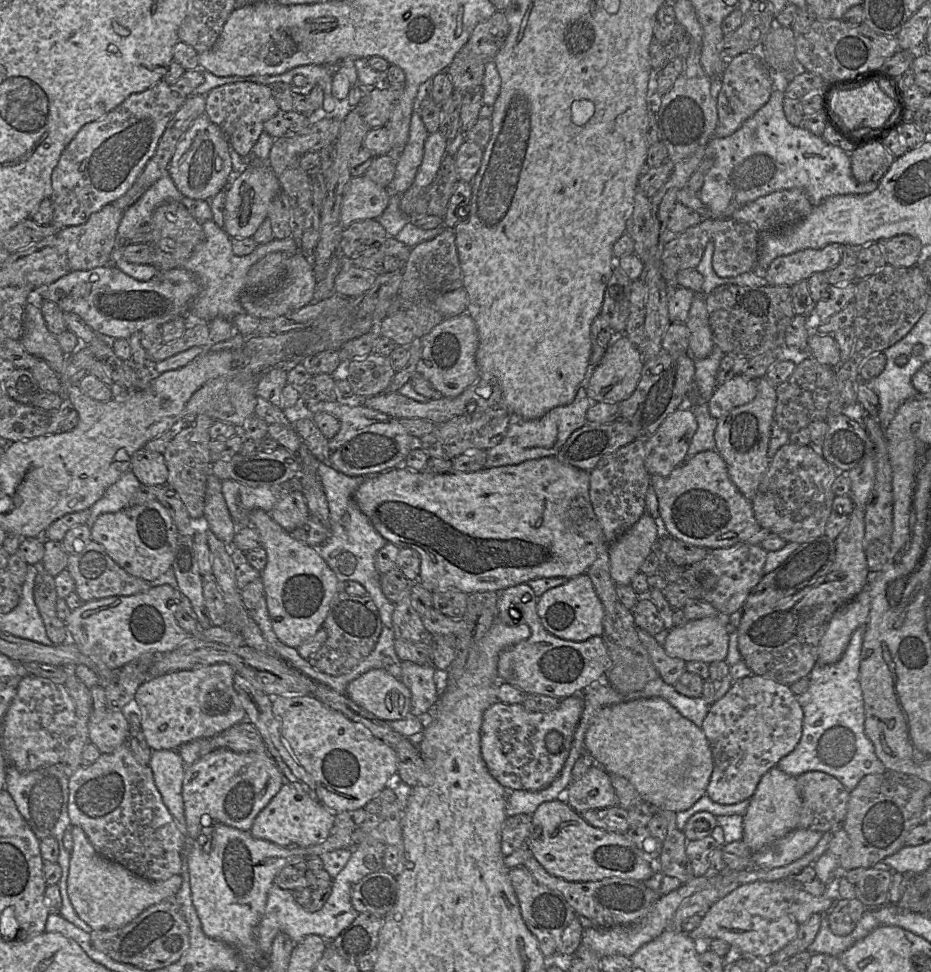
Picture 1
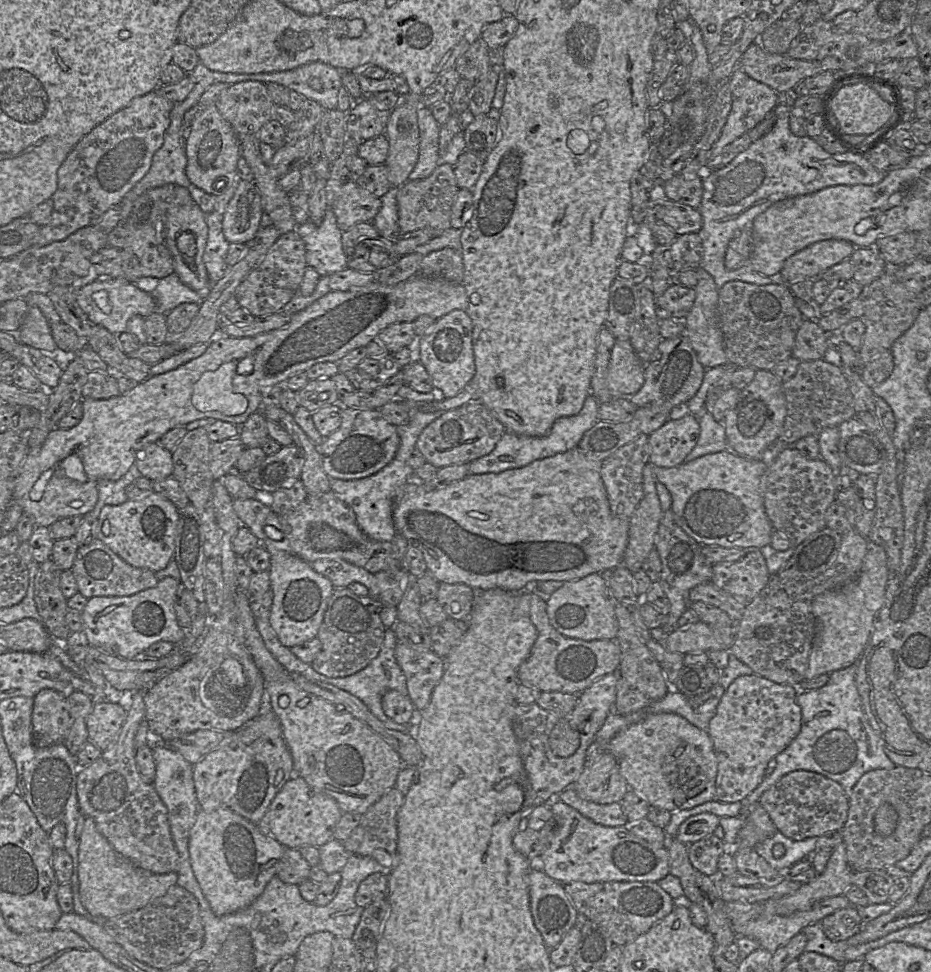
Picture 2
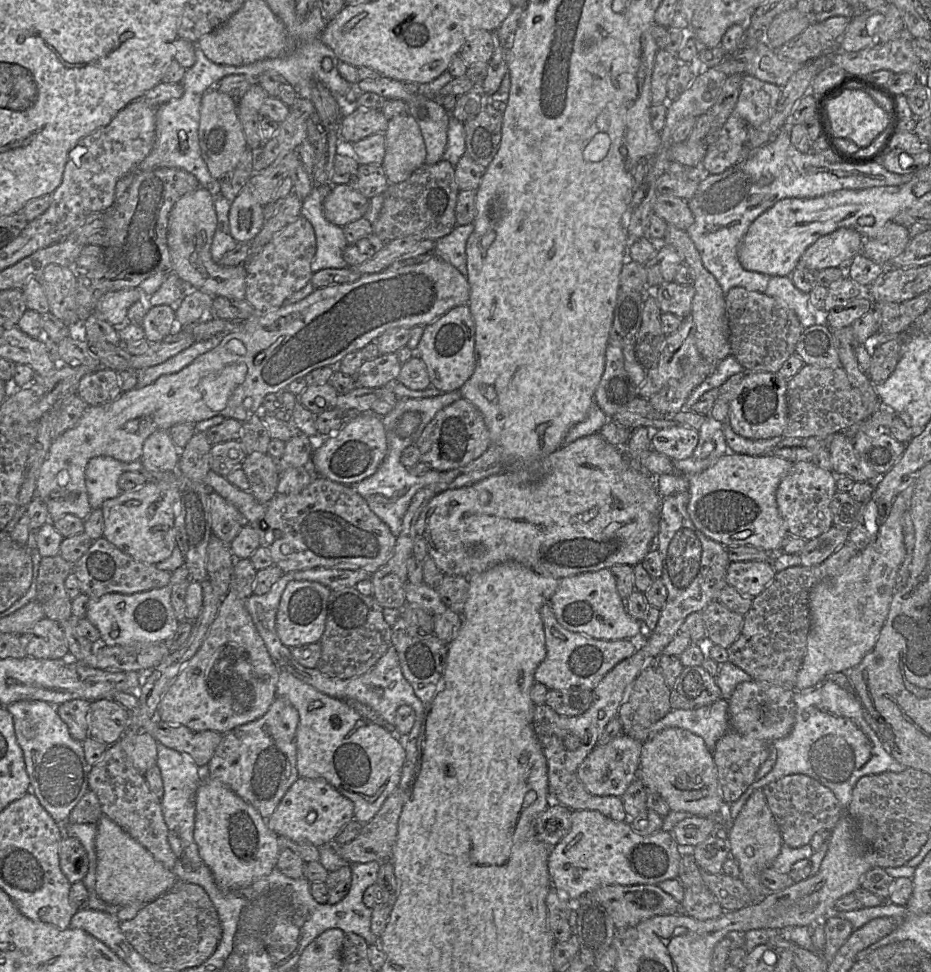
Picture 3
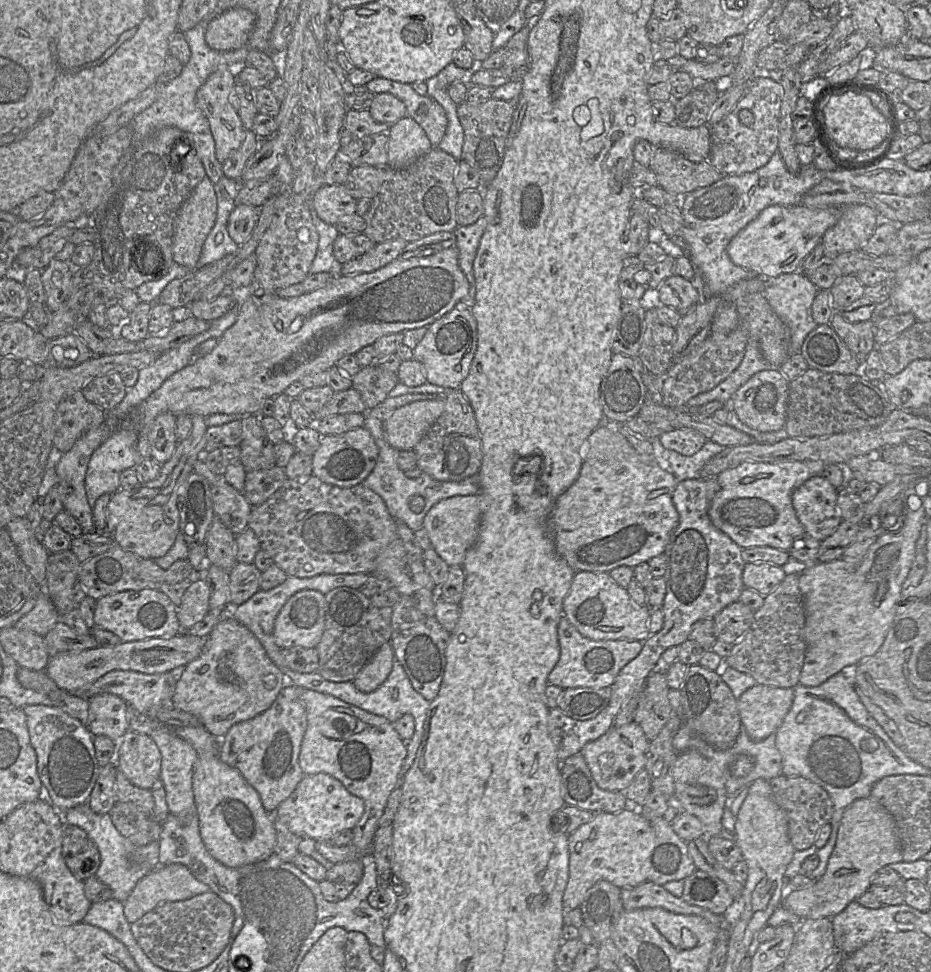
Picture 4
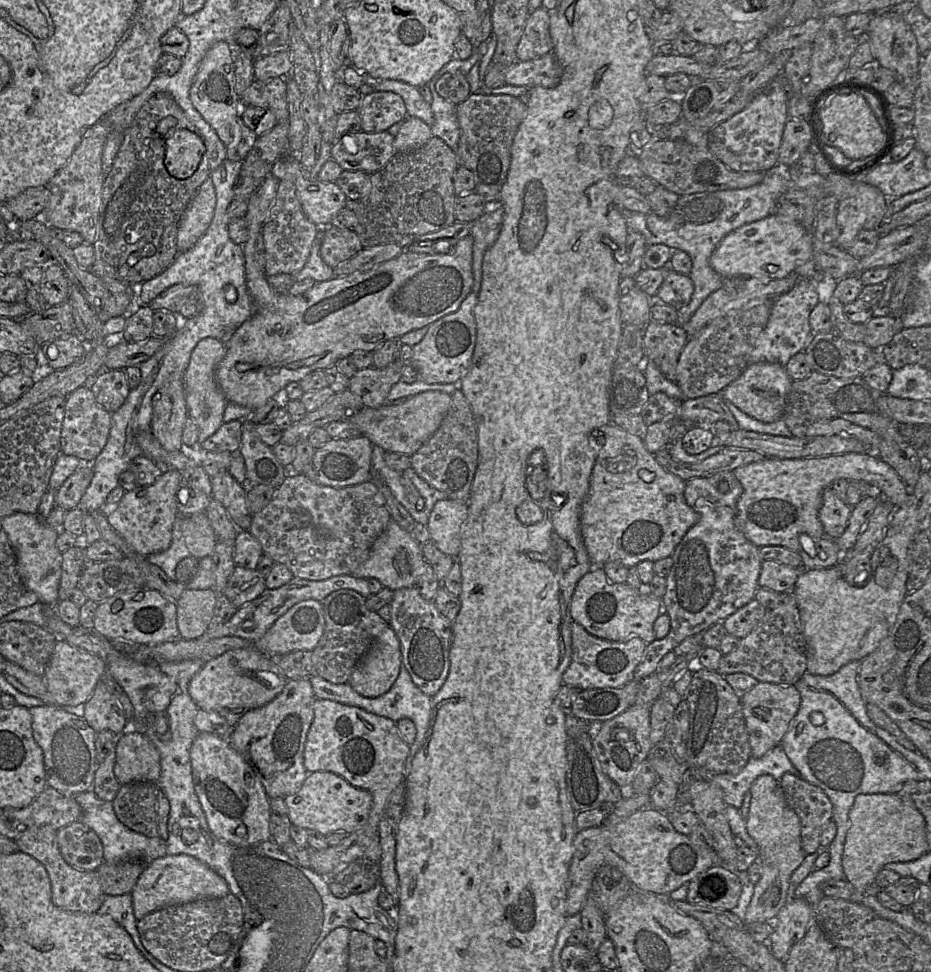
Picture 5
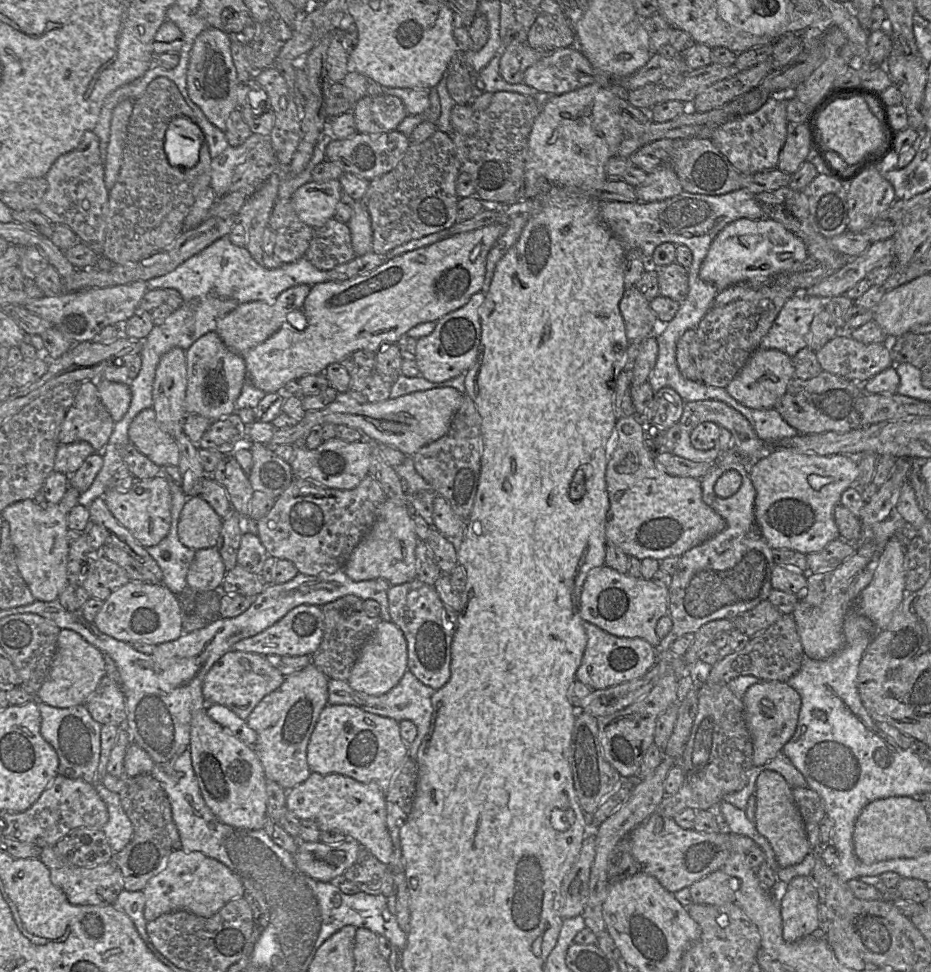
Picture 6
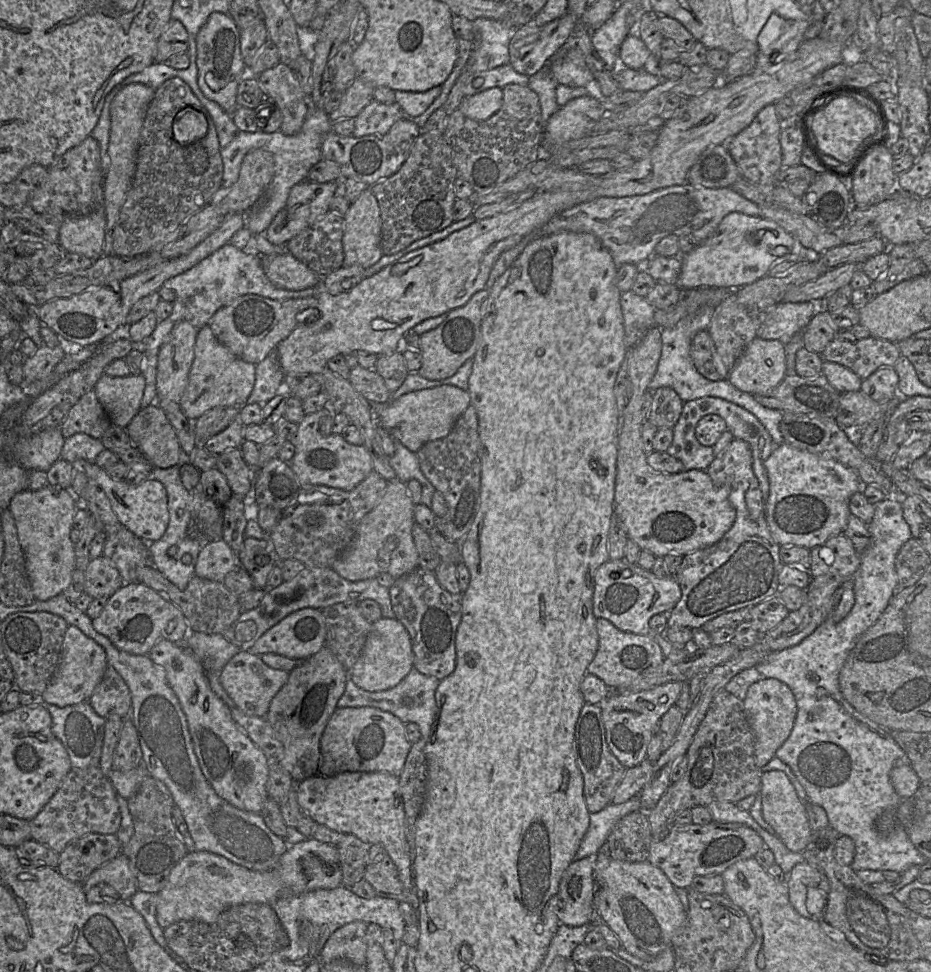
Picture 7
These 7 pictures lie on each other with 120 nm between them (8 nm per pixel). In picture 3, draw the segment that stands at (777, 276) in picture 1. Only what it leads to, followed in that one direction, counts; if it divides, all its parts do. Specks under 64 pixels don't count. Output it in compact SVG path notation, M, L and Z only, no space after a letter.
M838 228L810 245L798 264L812 272L841 267L861 252L864 239L855 230Z

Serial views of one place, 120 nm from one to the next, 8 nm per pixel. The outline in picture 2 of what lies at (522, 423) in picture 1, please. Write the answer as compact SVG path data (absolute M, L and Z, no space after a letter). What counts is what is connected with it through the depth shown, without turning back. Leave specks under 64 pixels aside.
M589 394L577 415L557 419L550 433L545 437L521 436L505 431L492 452L469 463L469 474L499 473L508 469L521 468L535 460L564 453L577 447L585 432L599 421L599 404L597 399Z

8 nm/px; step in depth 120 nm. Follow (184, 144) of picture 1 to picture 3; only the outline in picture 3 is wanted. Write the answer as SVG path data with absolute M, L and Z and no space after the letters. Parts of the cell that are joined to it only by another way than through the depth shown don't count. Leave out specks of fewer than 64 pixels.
M215 87L209 89L202 97L200 121L198 128L201 156L211 176L217 180L233 170L248 148L243 129L237 115L237 101Z

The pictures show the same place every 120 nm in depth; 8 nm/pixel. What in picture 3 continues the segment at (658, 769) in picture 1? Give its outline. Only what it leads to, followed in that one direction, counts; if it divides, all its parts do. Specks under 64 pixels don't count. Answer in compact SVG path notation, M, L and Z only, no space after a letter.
M667 728L655 734L642 743L636 778L646 789L659 793L671 811L688 812L696 817L712 818L715 827L711 836L716 836L717 830L723 828L722 815L719 811L724 801L719 788L717 767L713 753L707 749L701 737L682 728Z

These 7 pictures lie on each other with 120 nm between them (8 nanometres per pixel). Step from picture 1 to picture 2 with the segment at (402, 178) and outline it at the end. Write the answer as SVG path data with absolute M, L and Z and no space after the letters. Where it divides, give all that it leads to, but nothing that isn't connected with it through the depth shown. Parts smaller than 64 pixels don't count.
M429 107L417 110L419 129L419 156L408 180L418 180L428 177L440 164L439 133L440 124L434 118Z

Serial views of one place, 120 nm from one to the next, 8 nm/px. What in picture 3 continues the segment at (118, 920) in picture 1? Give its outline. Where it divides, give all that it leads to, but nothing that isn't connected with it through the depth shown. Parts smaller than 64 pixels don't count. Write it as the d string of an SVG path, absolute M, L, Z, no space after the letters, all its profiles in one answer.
M102 815L96 825L95 891L105 903L120 907L135 902L146 904L169 891L178 881L171 870L156 861L147 849L109 818Z

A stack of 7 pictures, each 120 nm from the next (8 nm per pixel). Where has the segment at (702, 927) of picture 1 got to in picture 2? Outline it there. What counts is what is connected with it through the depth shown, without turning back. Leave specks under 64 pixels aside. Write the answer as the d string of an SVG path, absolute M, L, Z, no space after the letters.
M839 895L816 902L810 910L796 912L790 916L779 916L766 912L763 903L734 901L726 903L726 914L737 937L751 938L757 941L761 948L774 953L780 947L787 945L793 937L801 933L807 926L821 922L826 916L850 905L847 897Z

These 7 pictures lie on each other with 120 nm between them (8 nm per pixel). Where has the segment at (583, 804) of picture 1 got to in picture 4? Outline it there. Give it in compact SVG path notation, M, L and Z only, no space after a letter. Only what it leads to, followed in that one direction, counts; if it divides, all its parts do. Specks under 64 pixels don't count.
M634 721L612 727L596 740L584 745L582 754L597 786L607 791L624 792L635 776L644 769L649 740L643 729Z

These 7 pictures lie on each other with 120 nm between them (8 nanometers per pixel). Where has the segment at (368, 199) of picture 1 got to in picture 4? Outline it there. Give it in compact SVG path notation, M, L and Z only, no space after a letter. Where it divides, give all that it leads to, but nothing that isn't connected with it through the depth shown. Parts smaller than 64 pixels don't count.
M341 184L322 185L311 198L318 217L336 225L345 215L356 213L357 200Z

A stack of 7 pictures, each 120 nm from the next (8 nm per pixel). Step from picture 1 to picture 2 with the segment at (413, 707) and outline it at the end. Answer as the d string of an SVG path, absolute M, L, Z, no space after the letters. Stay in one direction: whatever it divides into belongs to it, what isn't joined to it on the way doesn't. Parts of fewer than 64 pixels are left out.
M399 642L395 656L405 675L408 696L415 710L423 711L444 674L445 660L432 650L417 651Z

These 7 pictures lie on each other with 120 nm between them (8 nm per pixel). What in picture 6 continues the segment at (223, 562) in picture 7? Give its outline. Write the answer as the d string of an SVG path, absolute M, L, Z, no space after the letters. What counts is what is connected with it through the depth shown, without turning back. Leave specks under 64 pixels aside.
M216 547L196 551L187 573L189 588L200 591L220 590L227 571Z

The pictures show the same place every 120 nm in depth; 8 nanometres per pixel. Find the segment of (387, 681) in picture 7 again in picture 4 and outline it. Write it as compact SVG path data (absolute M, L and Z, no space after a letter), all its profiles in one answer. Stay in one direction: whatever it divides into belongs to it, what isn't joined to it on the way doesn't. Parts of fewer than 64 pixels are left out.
M391 642L383 644L352 681L361 692L376 690L389 676L395 659Z

